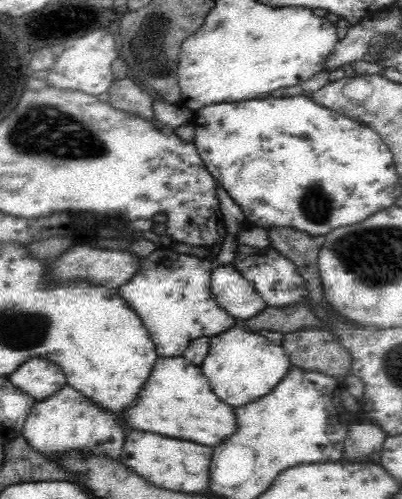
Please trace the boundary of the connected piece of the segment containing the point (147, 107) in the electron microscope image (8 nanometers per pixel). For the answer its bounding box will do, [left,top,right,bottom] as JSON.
[109,77,173,135]

